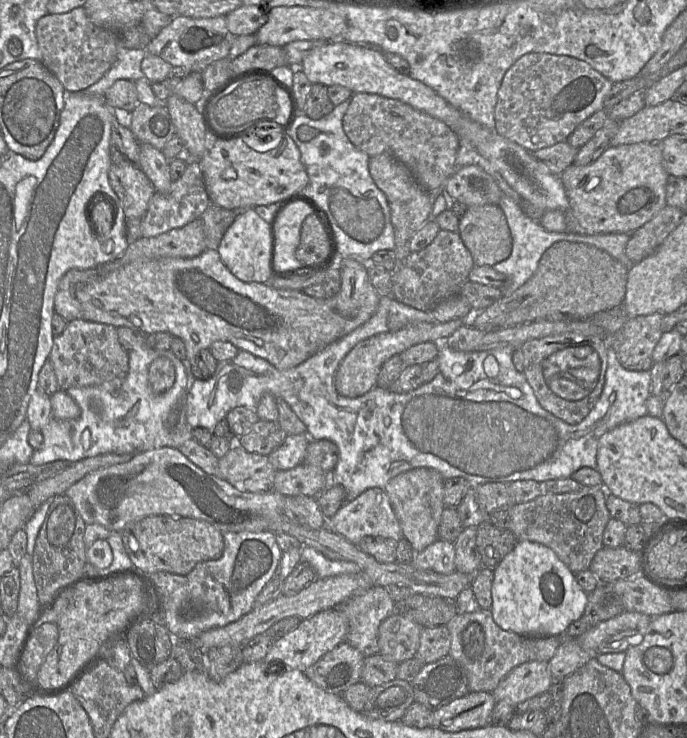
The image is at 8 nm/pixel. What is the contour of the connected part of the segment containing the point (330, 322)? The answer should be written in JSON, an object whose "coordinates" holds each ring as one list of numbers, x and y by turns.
{"coordinates":[[206,249,193,258,136,261,117,268,80,291,81,318,116,328,124,326,140,330,148,335,167,332,183,340,188,364,201,350,210,349,216,341,225,341,234,344,240,351,267,360,278,370,287,370,363,325,377,310,380,296,370,282,368,263,340,258,337,266,341,276,340,291,332,297,321,299,300,290,277,289,269,283,244,282,222,262,218,250]]}

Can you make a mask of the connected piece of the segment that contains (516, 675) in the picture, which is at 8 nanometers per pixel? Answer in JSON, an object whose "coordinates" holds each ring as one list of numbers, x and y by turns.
{"coordinates":[[526,662,512,669,491,693,496,702,504,700,512,705,518,705,548,692,553,682,548,662]]}

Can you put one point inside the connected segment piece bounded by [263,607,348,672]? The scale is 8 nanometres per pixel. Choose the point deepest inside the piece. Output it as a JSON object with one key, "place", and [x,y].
{"place":[300,648]}

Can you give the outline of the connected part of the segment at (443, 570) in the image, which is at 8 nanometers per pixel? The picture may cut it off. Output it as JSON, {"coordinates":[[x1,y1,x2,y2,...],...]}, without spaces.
{"coordinates":[[436,540,424,550,417,552,411,564,420,570,431,570,441,574,451,574,455,570,455,544]]}

